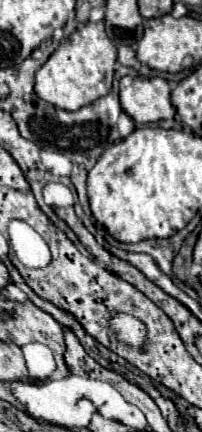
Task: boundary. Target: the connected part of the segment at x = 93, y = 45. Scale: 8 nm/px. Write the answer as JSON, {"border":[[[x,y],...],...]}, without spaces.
{"border":[[[104,22],[78,24],[76,32],[72,32],[48,58],[48,62],[42,64],[42,68],[36,72],[34,92],[54,108],[66,112],[80,110],[82,106],[88,106],[90,102],[110,92],[114,78],[114,64],[116,64],[116,48],[104,32]]]}

